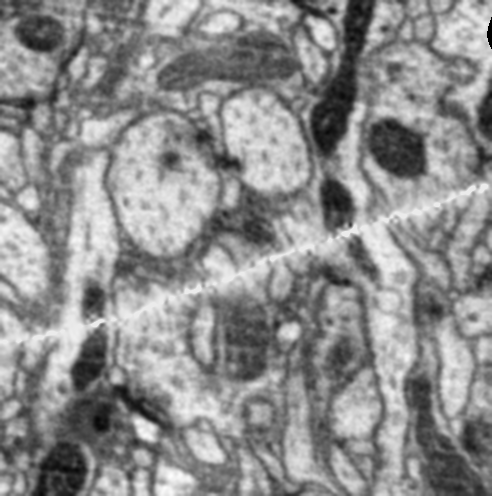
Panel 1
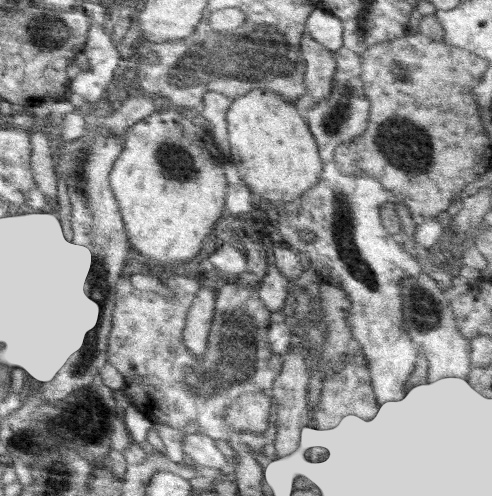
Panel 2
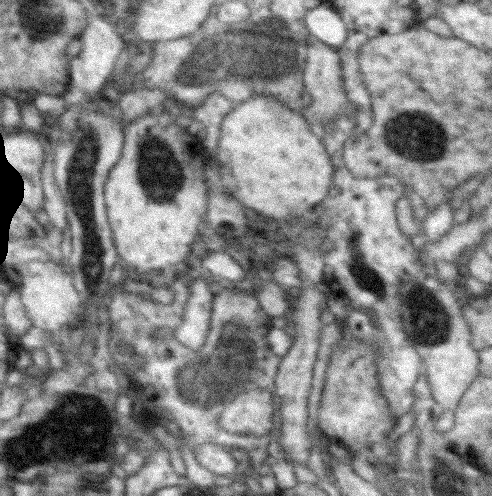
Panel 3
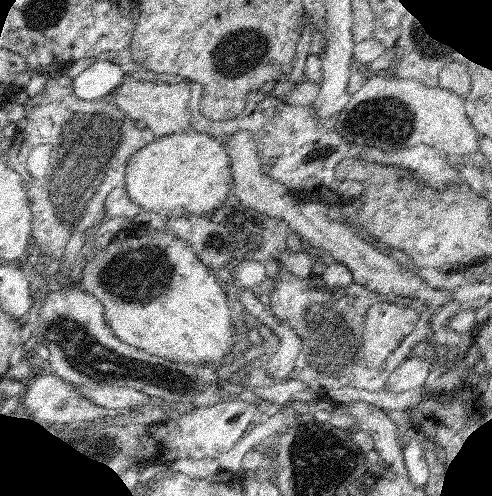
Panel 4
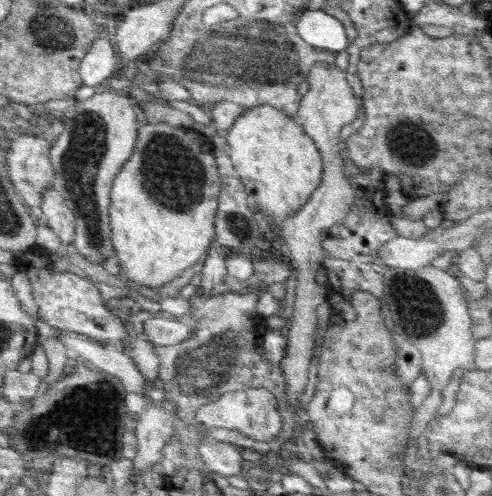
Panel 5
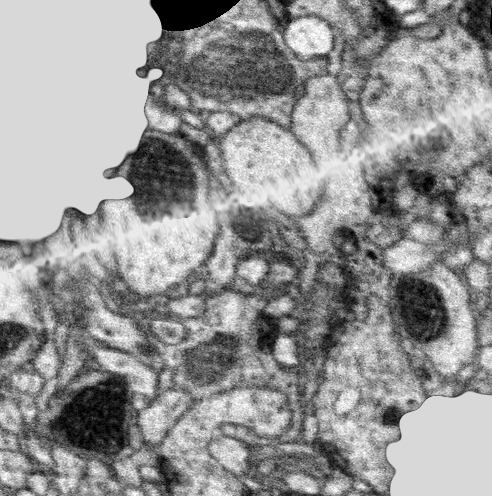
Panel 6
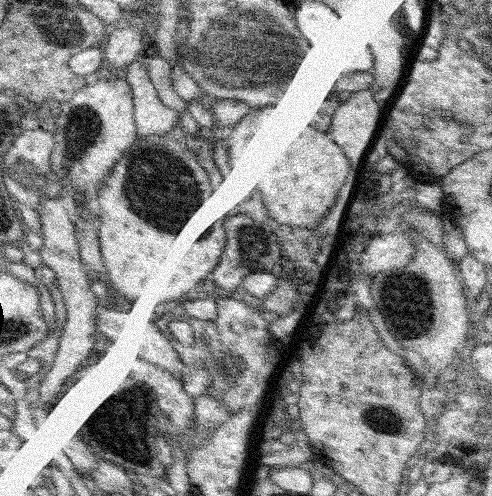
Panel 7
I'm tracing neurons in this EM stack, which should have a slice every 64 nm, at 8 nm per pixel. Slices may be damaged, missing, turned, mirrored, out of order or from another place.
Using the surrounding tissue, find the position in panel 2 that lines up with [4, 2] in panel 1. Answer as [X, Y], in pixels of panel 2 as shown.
[10, 0]

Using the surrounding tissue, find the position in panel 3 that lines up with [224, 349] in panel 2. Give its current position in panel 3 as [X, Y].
[225, 351]

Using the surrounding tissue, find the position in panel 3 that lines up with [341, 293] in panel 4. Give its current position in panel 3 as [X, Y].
[265, 353]

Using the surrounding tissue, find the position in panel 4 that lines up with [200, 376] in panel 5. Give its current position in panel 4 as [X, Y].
[334, 354]

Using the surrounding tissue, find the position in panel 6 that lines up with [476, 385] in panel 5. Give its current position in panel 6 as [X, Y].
[483, 387]

